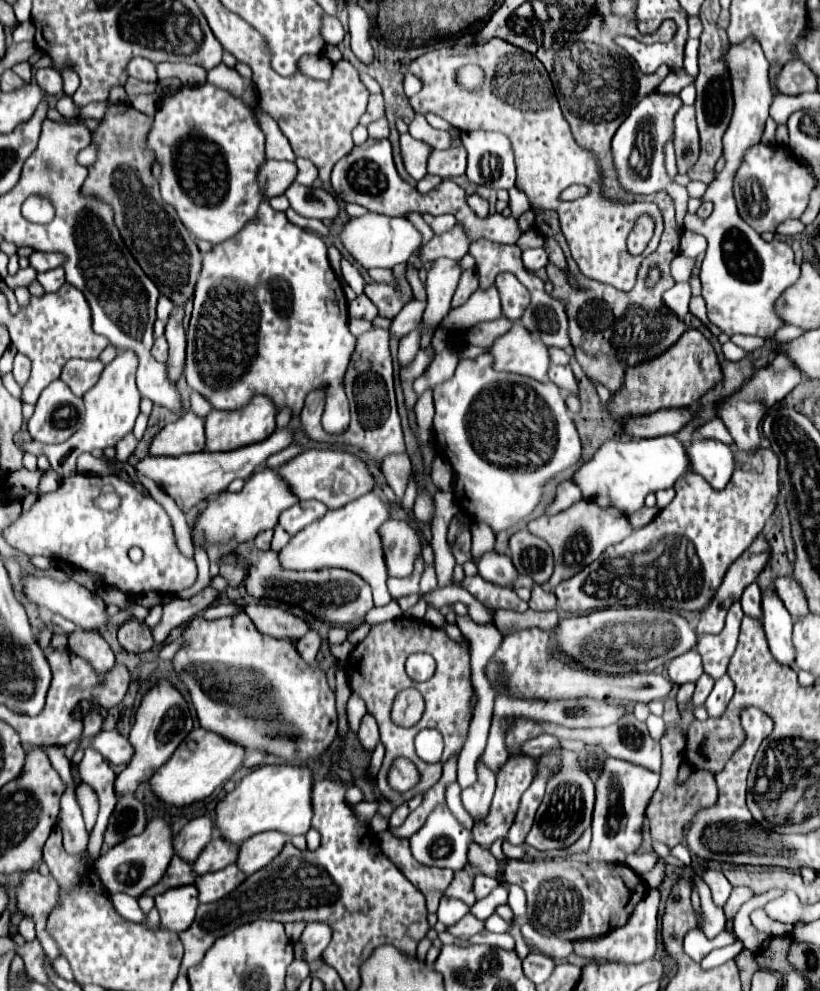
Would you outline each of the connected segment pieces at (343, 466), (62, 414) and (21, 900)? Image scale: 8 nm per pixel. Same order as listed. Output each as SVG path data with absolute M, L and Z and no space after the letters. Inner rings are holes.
M308 449L290 459L278 469L280 479L292 489L298 499L318 499L328 509L344 507L346 503L362 497L374 487L374 477L366 469L364 461L358 461L346 451L338 449Z
M56 379L42 391L28 431L36 441L62 443L78 431L84 413L82 397L76 397L62 379Z
M28 871L18 887L18 909L26 915L32 915L36 921L36 933L38 939L50 957L54 961L60 957L60 949L56 941L50 937L46 929L46 919L54 907L58 907L60 895L58 895L58 883L52 877L44 877L38 871Z

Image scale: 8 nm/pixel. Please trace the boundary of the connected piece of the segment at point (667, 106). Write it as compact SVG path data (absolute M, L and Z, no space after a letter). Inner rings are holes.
M652 91L650 95L646 95L630 111L626 121L618 127L618 131L612 139L612 159L614 159L618 183L624 191L634 193L634 195L650 195L656 191L666 191L674 199L678 219L682 221L686 215L688 193L686 193L686 187L676 185L668 177L666 167L664 167L664 145L670 141L670 137L674 133L674 115L678 113L680 107L682 107L682 99L678 95L664 95L660 91ZM638 143L640 143L640 147L638 147ZM634 149L638 149L638 153L640 153L640 159L636 161L636 165L632 165Z

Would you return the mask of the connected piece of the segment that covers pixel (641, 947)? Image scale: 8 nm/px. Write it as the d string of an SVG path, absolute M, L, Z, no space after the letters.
M653 888L646 893L634 909L632 917L628 923L620 929L614 929L602 937L590 937L590 939L580 939L574 943L574 953L578 957L588 957L588 959L606 959L606 961L618 961L618 963L642 963L654 957L656 953L656 935L658 935L658 903L660 903L661 891Z

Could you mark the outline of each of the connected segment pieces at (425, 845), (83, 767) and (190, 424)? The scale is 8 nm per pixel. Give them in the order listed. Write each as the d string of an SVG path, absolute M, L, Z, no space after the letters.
M436 807L426 823L422 825L420 831L416 831L410 837L410 845L412 845L412 855L416 857L416 861L420 861L422 865L432 865L432 867L446 867L452 871L460 871L468 865L468 843L470 843L470 831L464 829L458 819L450 813L450 809L444 807Z
M88 749L85 752L84 758L79 763L79 775L82 781L90 783L98 797L100 797L100 813L98 813L98 821L90 833L90 843L88 843L88 851L94 853L94 859L100 855L100 843L102 843L102 837L104 837L104 829L108 825L108 819L114 811L114 805L116 805L116 793L114 789L114 782L116 774L107 761L101 754L93 749Z
M188 411L178 421L164 425L152 439L148 455L170 455L178 457L184 453L196 453L204 447L204 423Z

